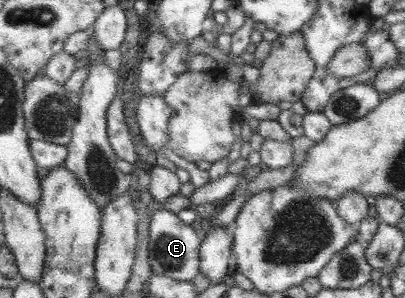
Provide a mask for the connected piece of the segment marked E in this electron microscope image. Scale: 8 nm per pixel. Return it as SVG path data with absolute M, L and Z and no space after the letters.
M160 208L153 212L150 222L150 241L148 242L148 253L152 270L157 274L165 274L174 280L193 280L202 270L201 268L201 246L203 241L199 238L197 230L185 224L177 213Z

